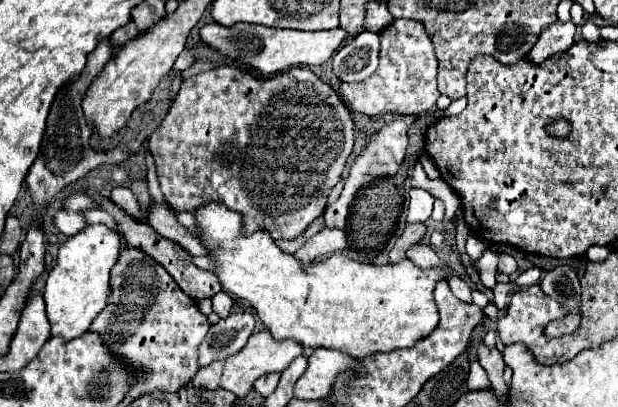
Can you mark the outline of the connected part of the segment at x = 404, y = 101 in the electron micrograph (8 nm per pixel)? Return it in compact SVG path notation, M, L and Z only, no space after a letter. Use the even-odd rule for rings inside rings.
M401 18L381 32L381 52L377 72L373 72L373 76L369 76L359 84L339 82L335 90L351 114L381 116L385 112L399 112L419 116L427 112L431 106L435 106L439 98L435 76L437 76L437 58L423 24L419 20Z

